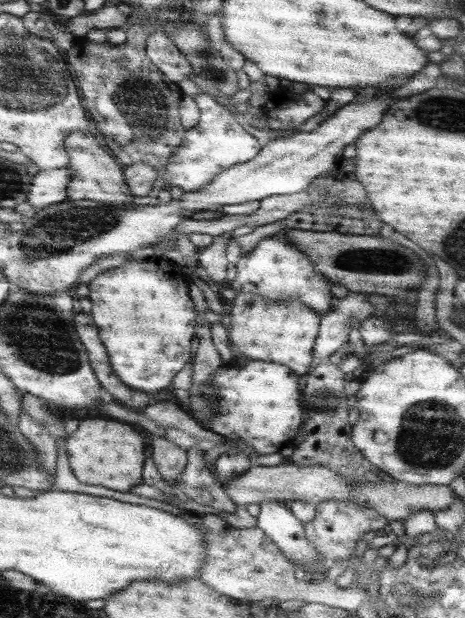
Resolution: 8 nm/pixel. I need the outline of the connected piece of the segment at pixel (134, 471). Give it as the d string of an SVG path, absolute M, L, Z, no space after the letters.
M86 418L77 422L65 438L65 452L69 468L81 484L129 492L131 487L141 485L143 446L147 443L142 429L111 419Z

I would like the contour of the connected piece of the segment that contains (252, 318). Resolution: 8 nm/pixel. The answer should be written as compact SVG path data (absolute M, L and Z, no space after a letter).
M239 292L232 300L229 310L229 328L227 328L227 341L229 351L236 359L243 356L247 361L262 361L280 365L288 369L291 374L304 378L311 364L311 349L319 328L321 313L313 312L309 306L297 302L297 300L265 300L263 296L257 296L253 292Z

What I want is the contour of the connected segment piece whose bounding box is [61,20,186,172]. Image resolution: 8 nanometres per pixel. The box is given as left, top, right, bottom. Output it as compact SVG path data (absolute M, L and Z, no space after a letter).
M135 20L125 30L125 42L117 45L91 43L85 37L74 37L75 42L62 56L78 80L81 102L87 116L97 124L97 135L102 146L119 165L143 162L161 172L173 148L184 138L185 127L179 122L179 91L165 86L162 74L145 56L145 38L149 34L142 23Z

